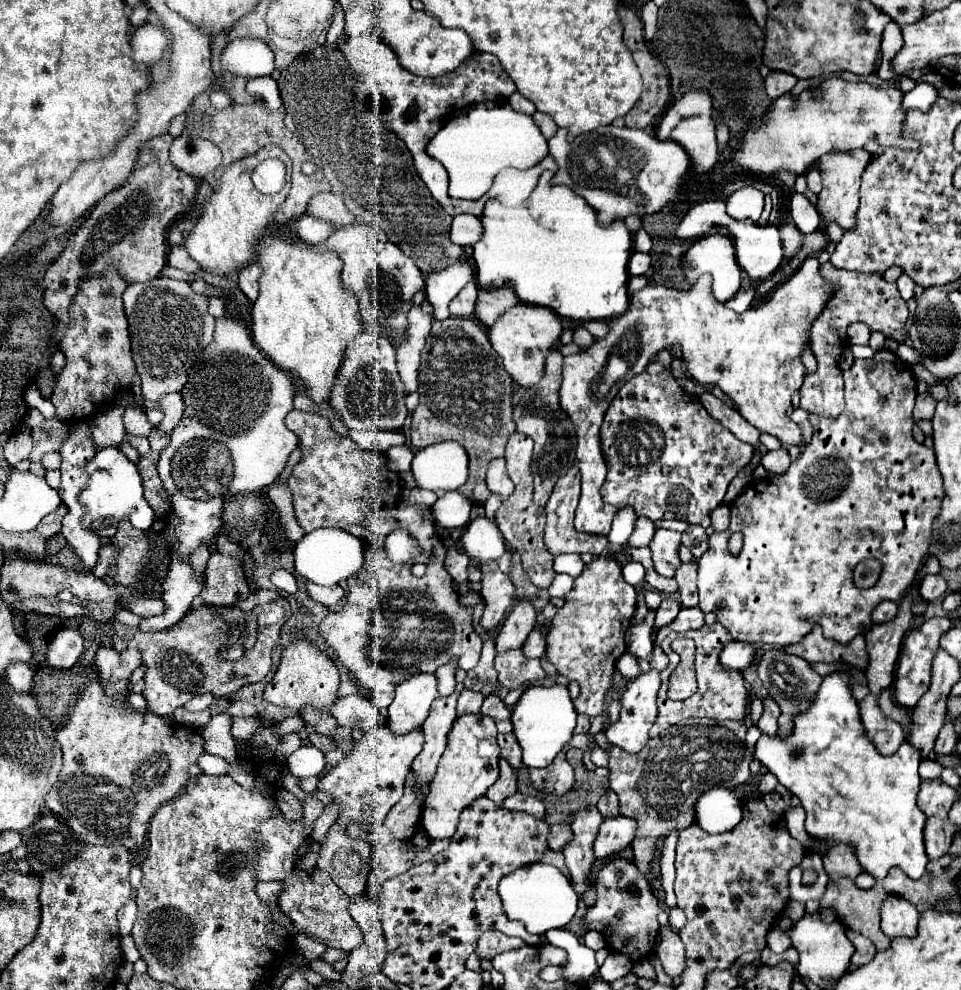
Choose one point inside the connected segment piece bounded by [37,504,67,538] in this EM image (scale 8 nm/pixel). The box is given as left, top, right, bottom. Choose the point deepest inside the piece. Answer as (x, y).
(51, 524)

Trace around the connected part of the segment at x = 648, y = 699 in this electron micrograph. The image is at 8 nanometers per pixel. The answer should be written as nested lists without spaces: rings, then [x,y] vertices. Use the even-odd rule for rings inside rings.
[[[649,670],[647,674],[635,678],[627,686],[627,690],[621,698],[619,718],[617,718],[617,722],[607,724],[607,730],[605,730],[605,736],[611,744],[621,746],[627,752],[639,752],[645,746],[645,742],[649,738],[649,728],[651,728],[651,724],[655,722],[655,716],[657,716],[657,704],[655,704],[657,692],[659,692],[659,672],[655,672],[655,670]]]

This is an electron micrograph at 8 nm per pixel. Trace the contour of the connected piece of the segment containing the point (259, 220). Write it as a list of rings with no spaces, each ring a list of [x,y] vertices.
[[[263,148],[253,156],[241,158],[229,166],[225,166],[219,188],[207,198],[207,202],[201,206],[201,212],[189,232],[189,238],[185,242],[187,252],[191,254],[193,260],[201,262],[205,272],[213,274],[227,274],[235,270],[237,266],[245,266],[255,258],[255,244],[257,240],[269,230],[273,222],[273,214],[279,210],[283,200],[287,198],[287,192],[279,192],[275,196],[259,192],[253,182],[251,174],[253,170],[271,154],[279,154],[281,150],[277,148]]]

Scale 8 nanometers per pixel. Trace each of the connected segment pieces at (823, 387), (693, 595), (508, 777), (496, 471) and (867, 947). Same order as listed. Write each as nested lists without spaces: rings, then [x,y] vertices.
[[[831,262],[821,264],[821,276],[827,282],[837,284],[837,290],[831,294],[829,304],[825,304],[825,310],[813,320],[811,326],[811,350],[817,358],[817,370],[807,372],[803,386],[799,390],[801,396],[801,408],[827,416],[827,418],[837,418],[845,406],[843,400],[843,370],[839,368],[839,358],[845,350],[847,344],[847,328],[853,322],[865,322],[871,330],[881,330],[887,338],[893,338],[897,342],[905,342],[907,334],[895,334],[899,332],[905,322],[907,322],[907,302],[897,294],[897,284],[887,282],[883,274],[859,274],[859,272],[849,272],[849,270],[839,270]]]
[[[683,562],[675,574],[675,580],[679,584],[681,606],[697,606],[697,564]]]
[[[499,758],[499,778],[497,782],[487,790],[487,796],[495,802],[495,804],[501,804],[507,796],[515,794],[517,792],[517,776],[513,772],[513,768],[503,760]]]
[[[495,458],[493,462],[489,462],[489,470],[487,470],[487,488],[491,492],[499,492],[503,498],[507,498],[513,492],[513,482],[507,476],[505,470],[505,460],[503,458]]]
[[[849,930],[849,940],[853,942],[853,946],[857,946],[855,950],[857,950],[857,954],[853,956],[853,964],[851,964],[851,968],[857,968],[857,966],[863,966],[863,964],[867,964],[873,956],[875,956],[875,946],[871,944],[871,940],[869,938],[865,938],[865,936],[861,936],[861,934],[857,934],[857,932],[853,932],[853,930]]]

